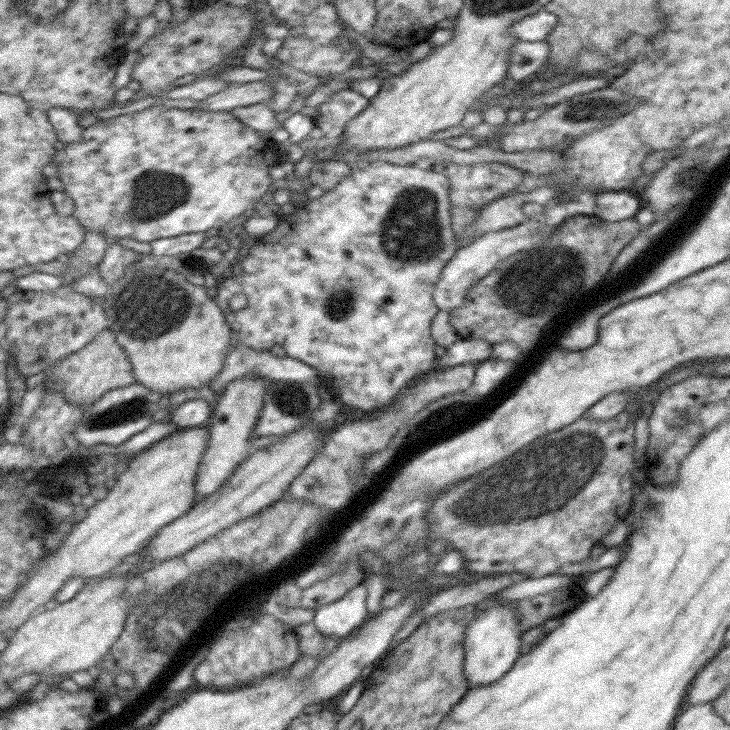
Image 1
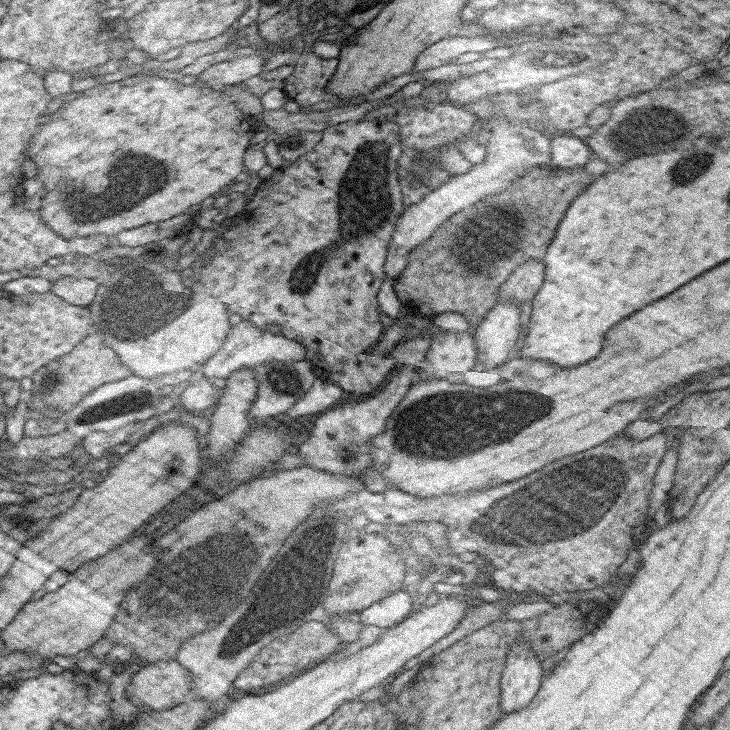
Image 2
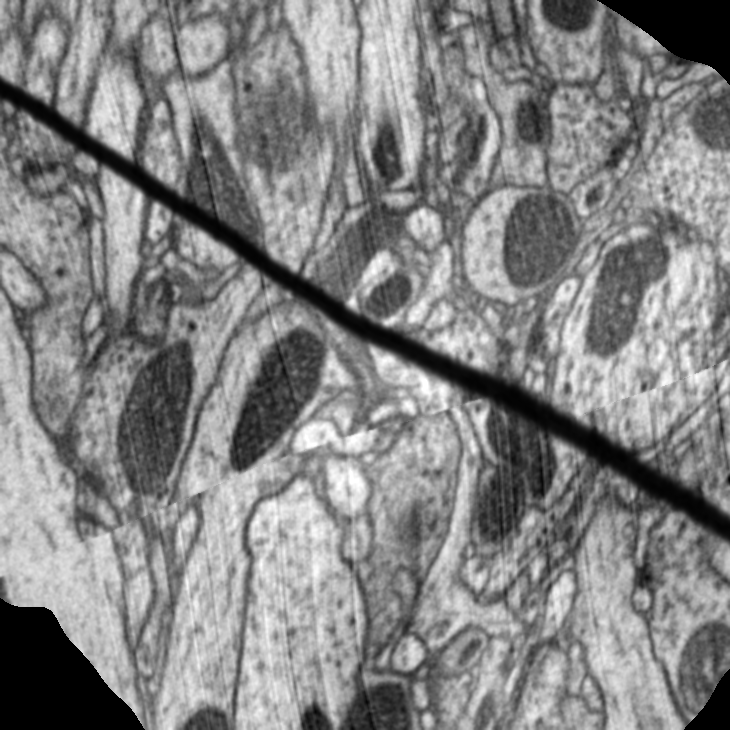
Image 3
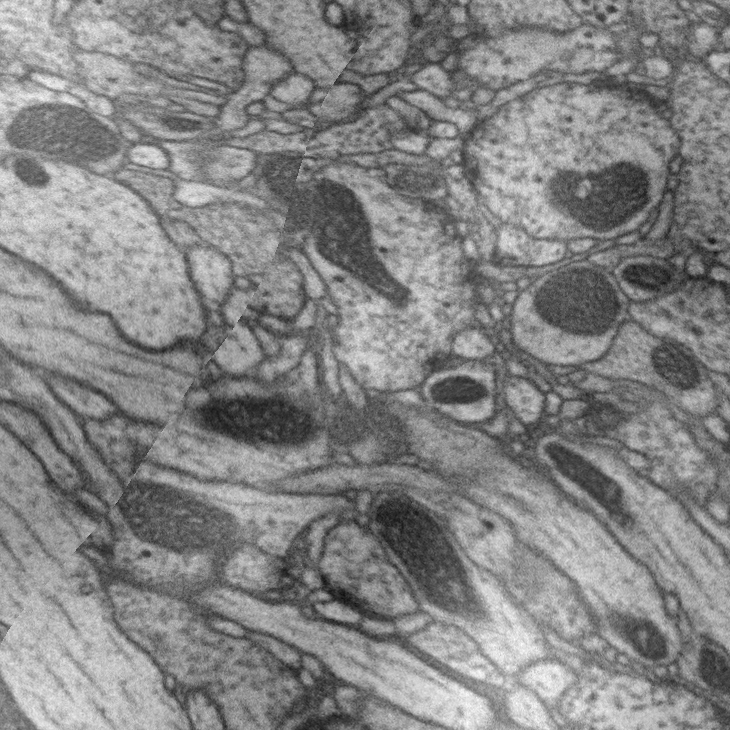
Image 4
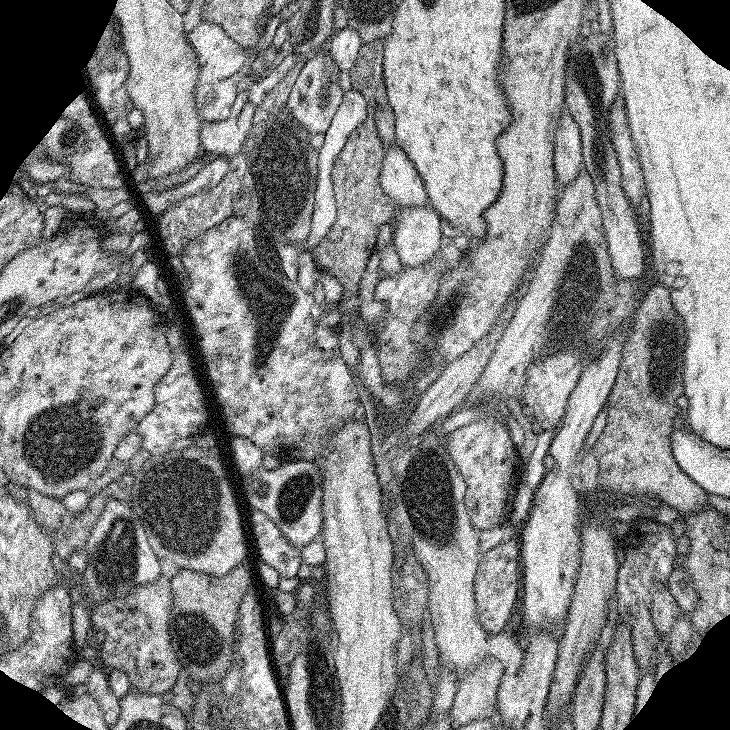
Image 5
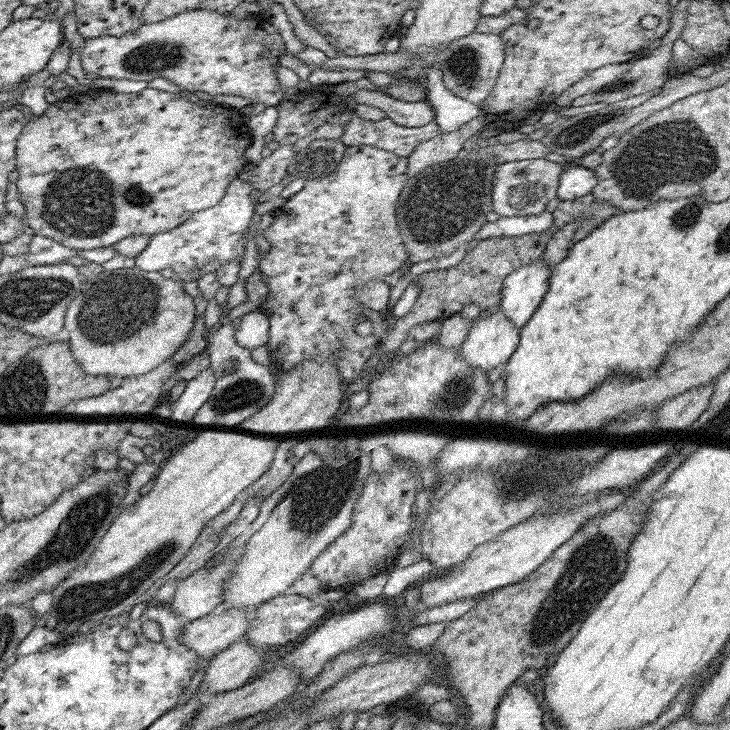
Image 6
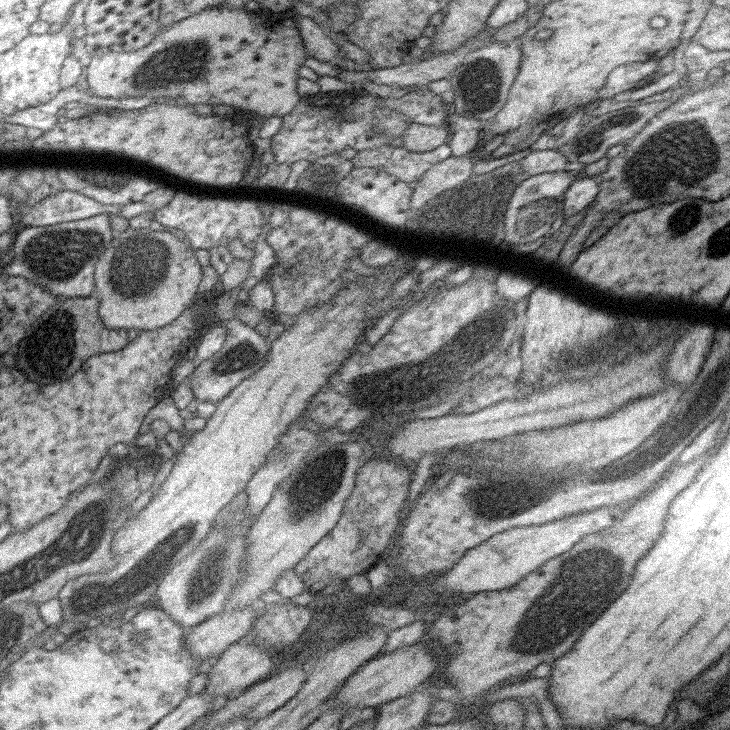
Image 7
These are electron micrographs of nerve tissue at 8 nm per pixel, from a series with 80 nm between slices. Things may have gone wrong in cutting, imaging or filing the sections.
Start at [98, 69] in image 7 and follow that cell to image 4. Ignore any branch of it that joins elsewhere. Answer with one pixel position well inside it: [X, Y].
[516, 54]

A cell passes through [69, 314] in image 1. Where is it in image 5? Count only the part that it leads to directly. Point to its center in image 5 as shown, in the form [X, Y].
[138, 639]

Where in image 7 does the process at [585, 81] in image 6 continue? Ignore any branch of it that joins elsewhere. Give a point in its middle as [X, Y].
[625, 78]

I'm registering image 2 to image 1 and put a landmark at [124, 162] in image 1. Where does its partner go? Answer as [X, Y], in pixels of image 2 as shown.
[108, 143]

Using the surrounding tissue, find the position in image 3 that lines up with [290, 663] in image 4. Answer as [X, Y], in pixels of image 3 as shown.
[92, 228]

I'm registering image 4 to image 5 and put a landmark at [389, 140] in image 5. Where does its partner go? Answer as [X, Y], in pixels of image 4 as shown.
[180, 232]

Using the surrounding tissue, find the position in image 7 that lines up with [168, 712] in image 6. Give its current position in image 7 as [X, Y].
[155, 723]

